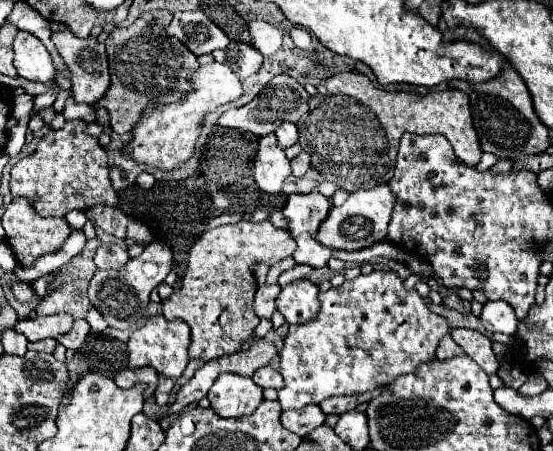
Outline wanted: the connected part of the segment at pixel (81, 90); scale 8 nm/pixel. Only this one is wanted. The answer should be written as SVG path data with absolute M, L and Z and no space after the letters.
M69 29L55 31L51 35L51 41L55 43L59 55L63 57L63 61L67 63L67 67L71 71L71 83L73 83L71 91L73 91L73 99L77 103L87 103L87 105L97 103L99 97L103 97L105 91L107 91L107 87L109 87L109 69L107 69L105 45L99 43L95 37L79 39Z

